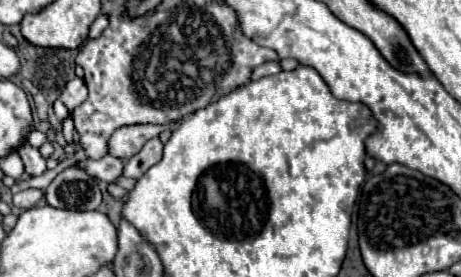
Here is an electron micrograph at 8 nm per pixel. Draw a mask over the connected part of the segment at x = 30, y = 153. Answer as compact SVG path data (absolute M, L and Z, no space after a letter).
M24 141L16 153L22 157L24 161L24 167L26 167L26 173L28 175L42 175L46 171L46 159L40 155L40 151L36 147L32 147L28 141Z

